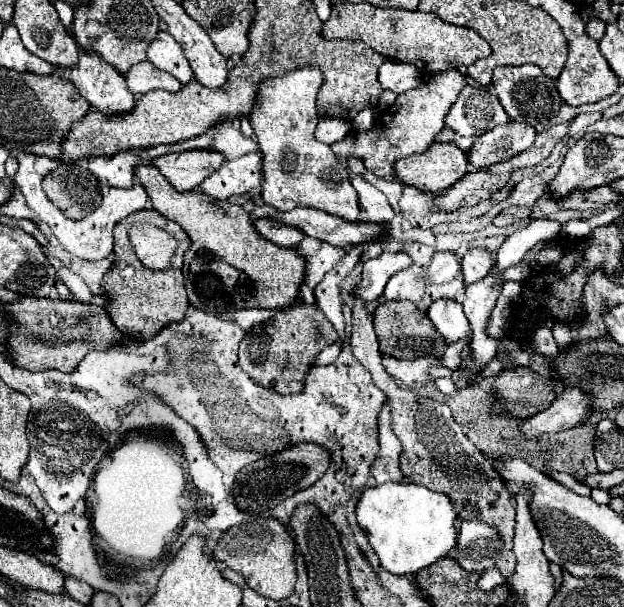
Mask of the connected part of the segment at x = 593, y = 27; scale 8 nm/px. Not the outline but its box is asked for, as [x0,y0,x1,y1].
[586,19,606,41]

